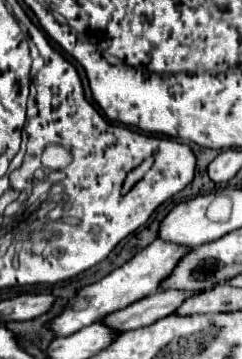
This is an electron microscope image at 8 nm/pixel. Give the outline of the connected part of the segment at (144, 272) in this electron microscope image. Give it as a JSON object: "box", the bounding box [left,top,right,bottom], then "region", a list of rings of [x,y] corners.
{"box":[47,238,191,336],"region":[[[157,238],[155,242],[151,242],[145,250],[141,250],[139,254],[135,254],[127,264],[123,264],[121,268],[113,270],[109,276],[105,276],[103,280],[85,286],[67,306],[67,310],[57,316],[55,320],[51,320],[47,326],[57,334],[57,336],[69,336],[89,324],[93,324],[95,320],[115,312],[115,310],[123,310],[125,306],[155,294],[161,284],[165,282],[165,278],[171,274],[171,270],[175,270],[177,262],[181,262],[181,254],[189,254],[191,248],[181,246],[181,244],[173,244],[173,242],[165,242],[161,238]]]}

